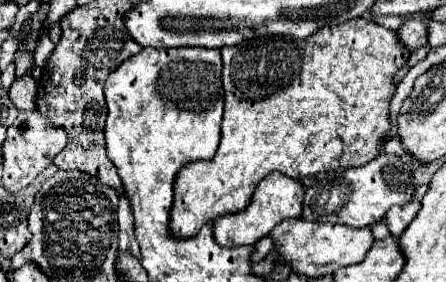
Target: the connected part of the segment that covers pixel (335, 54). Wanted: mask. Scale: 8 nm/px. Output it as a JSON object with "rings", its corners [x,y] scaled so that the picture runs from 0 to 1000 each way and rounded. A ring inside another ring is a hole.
{"rings":[[[789,67],[785,82],[767,82],[758,96],[722,96],[717,110],[709,110],[700,131],[691,138],[655,138],[655,131],[637,131],[637,124],[601,124],[601,131],[583,131],[583,138],[561,138],[520,167],[498,167],[498,216],[502,216],[502,259],[498,259],[498,294],[502,294],[502,323],[507,323],[507,358],[502,358],[502,422],[498,422],[498,486],[493,486],[493,521],[484,535],[484,550],[466,571],[430,571],[422,585],[413,585],[399,621],[395,621],[395,656],[390,656],[390,727],[381,748],[381,833],[399,840],[399,848],[426,848],[435,840],[448,805],[457,791],[471,791],[498,762],[511,755],[534,755],[547,734],[556,734],[574,656],[605,621],[610,606],[628,606],[655,635],[673,635],[686,621],[709,621],[717,606],[735,606],[735,599],[758,599],[758,592],[803,592],[807,578],[825,578],[825,564],[843,557],[861,514],[861,479],[874,457],[874,429],[870,429],[870,372],[874,351],[888,323],[879,280],[883,259],[910,223],[915,209],[915,181],[897,160],[888,110],[874,110],[865,96],[843,89],[839,74],[821,74],[821,67]]]}

